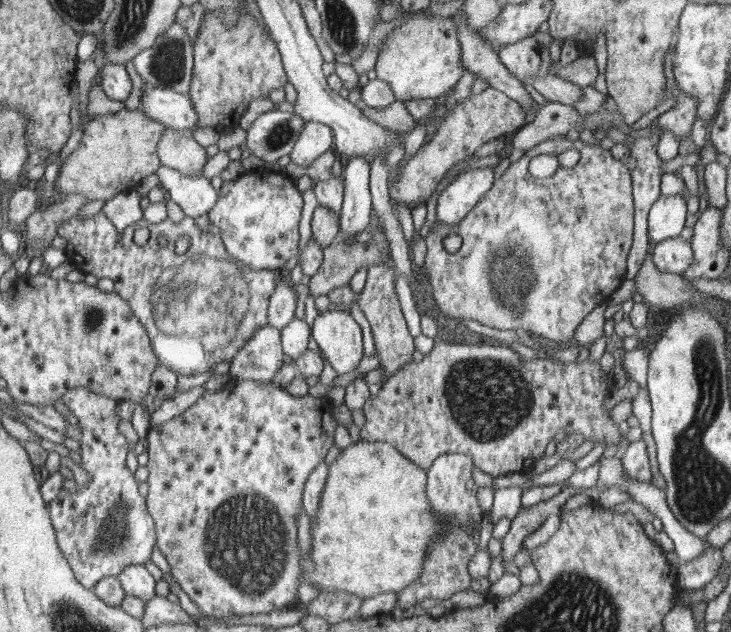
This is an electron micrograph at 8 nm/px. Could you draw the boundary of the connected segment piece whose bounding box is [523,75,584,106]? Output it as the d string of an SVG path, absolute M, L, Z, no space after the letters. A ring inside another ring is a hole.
M532 75L530 79L524 80L526 86L532 86L533 90L537 90L548 101L556 101L568 106L574 106L574 103L582 97L584 87L578 84L572 84L568 80L555 81L549 75Z

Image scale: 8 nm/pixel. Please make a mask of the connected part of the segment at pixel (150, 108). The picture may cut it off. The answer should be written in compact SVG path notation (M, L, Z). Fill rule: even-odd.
M144 87L139 106L142 114L150 117L154 123L160 122L168 128L191 132L198 125L198 115L188 93L177 93L169 88Z

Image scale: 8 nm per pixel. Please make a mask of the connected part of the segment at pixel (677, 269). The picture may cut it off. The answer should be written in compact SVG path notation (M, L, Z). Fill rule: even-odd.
M675 237L651 245L654 266L664 273L682 275L694 261L693 249L684 238Z

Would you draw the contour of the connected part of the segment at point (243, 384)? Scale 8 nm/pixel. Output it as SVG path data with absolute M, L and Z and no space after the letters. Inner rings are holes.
M231 378L230 382L225 384L219 391L210 394L205 392L192 406L188 407L182 414L179 414L174 423L165 426L152 427L147 433L148 440L148 463L147 467L149 469L149 476L147 478L148 482L148 495L146 500L149 503L149 513L150 516L154 516L154 524L158 524L156 528L158 537L158 548L162 552L163 556L166 557L170 565L170 570L173 578L180 584L182 590L188 594L190 600L194 602L202 611L206 610L208 606L208 614L212 610L212 606L224 606L224 608L230 608L230 610L236 610L236 614L240 616L246 616L246 614L262 614L270 613L270 608L282 609L284 606L290 606L290 602L294 602L298 598L298 586L300 586L300 578L302 578L302 566L300 566L300 550L298 550L298 542L296 542L296 530L298 530L298 516L300 516L300 508L302 508L302 492L305 492L305 484L309 480L309 476L312 474L314 468L316 468L321 463L326 460L326 454L330 450L330 446L334 444L334 432L336 432L336 420L332 416L332 403L328 400L328 397L317 397L311 395L304 396L292 396L286 389L278 386L274 386L274 383L260 383L260 381L242 380Z

